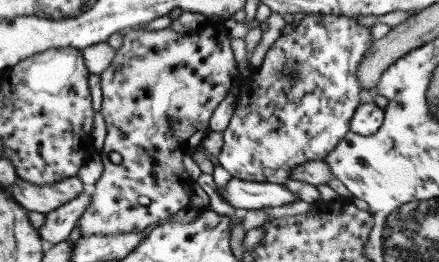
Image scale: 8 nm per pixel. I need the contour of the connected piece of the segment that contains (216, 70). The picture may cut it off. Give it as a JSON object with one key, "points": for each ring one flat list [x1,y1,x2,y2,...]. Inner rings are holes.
{"points":[[209,24,188,34,178,34,169,27,151,31,136,27,123,31,121,46,115,49,109,66,99,75,100,114,106,126,99,151,103,171,93,185,90,203,76,222,81,237,140,232,188,207,195,183,185,172,182,158,189,148,199,146,203,139,211,136,209,117,229,92,238,73,229,44,226,32,217,32],[109,152,117,152,121,162,113,164,108,158]]}

